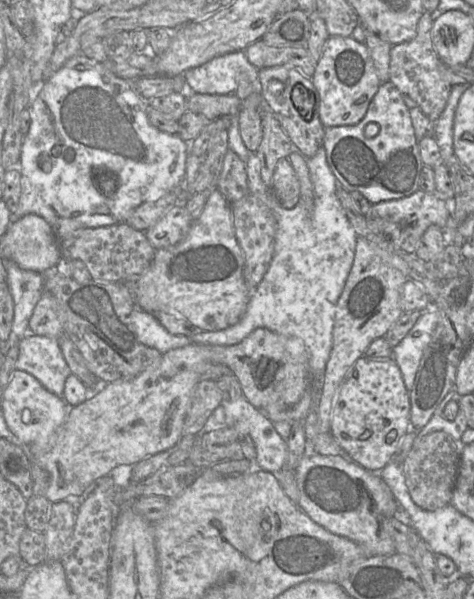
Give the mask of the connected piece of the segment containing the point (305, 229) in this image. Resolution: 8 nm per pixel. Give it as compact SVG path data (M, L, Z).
M321 145L321 147L318 149L318 151L316 152L316 154L313 157L306 158L306 159L307 159L306 162L307 162L307 165L309 168L310 178L311 178L311 181L313 184L313 192L314 192L313 209L312 209L312 211L307 211L304 208L304 204L301 202L301 200L299 200L297 205L291 209L283 208L280 205L280 203L278 202L278 200L275 198L275 196L270 192L270 208L272 209L272 211L275 215L276 221L277 221L274 253L273 253L273 257L272 257L272 260L271 260L271 263L269 265L267 272L265 273L264 277L262 278L262 280L259 283L259 285L257 286L257 288L251 292L245 313L241 317L241 319L236 324L234 324L226 329L219 330L219 331L203 331L203 332L197 331L191 336L173 335L173 334L169 333L161 325L161 323L157 320L157 318L154 316L154 314L152 314L150 312L146 312L140 308L135 307L135 309L131 313L131 322L133 324L137 338L142 344L152 347L152 348L155 348L162 354L166 353L169 350L186 346L192 342L197 343L197 344L232 346L232 345L236 345L236 344L240 343L256 328L266 328L266 329L274 331L274 332L287 338L286 349L292 357L297 357L299 359L300 357L302 357L302 354L307 354L306 361L308 362L308 358L309 358L309 367L310 366L318 366L318 382L319 382L319 393L320 393L320 384L322 383L322 380L323 380L323 377L325 374L326 364L328 362L328 359L329 359L330 353L331 353L331 349L332 349L332 340L333 340L332 332L333 332L333 327L334 327L334 316L335 316L336 304L337 304L337 301L342 293L342 290L346 283L347 277L348 277L351 267L353 265L356 241L357 241L358 236L356 234L354 227L352 226L348 217L346 216L344 209L341 206L341 203L337 197L337 189L338 189L339 185L338 185L338 182L337 182L334 174L332 173L331 169L328 166L326 152L325 152L323 145Z

